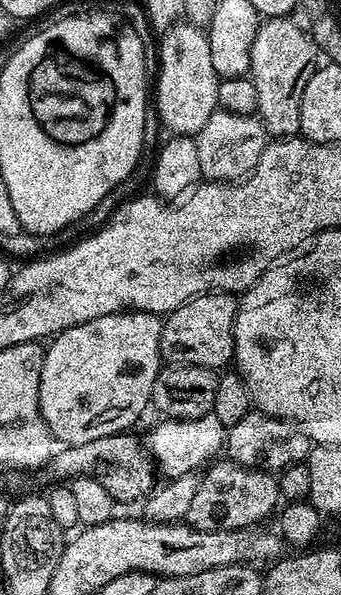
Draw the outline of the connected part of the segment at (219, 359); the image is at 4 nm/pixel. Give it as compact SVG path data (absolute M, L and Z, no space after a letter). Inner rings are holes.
M205 292L203 296L196 296L167 313L162 320L164 329L160 335L161 357L169 365L189 364L213 370L231 365L236 351L234 322L237 303L235 295L226 292Z

